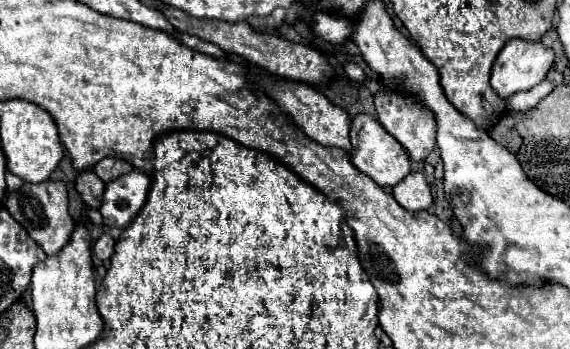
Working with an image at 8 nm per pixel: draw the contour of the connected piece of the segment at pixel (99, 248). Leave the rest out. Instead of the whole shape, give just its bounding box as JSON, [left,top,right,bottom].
[94,233,114,261]

